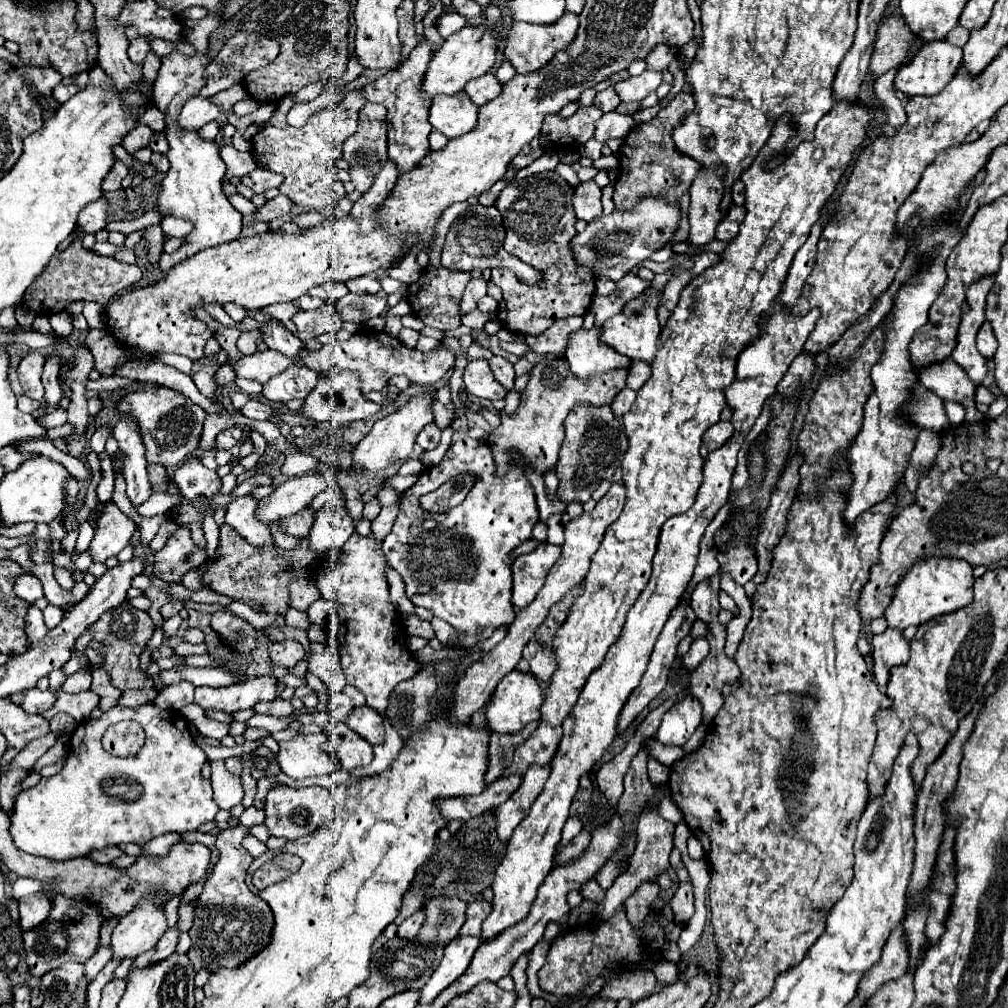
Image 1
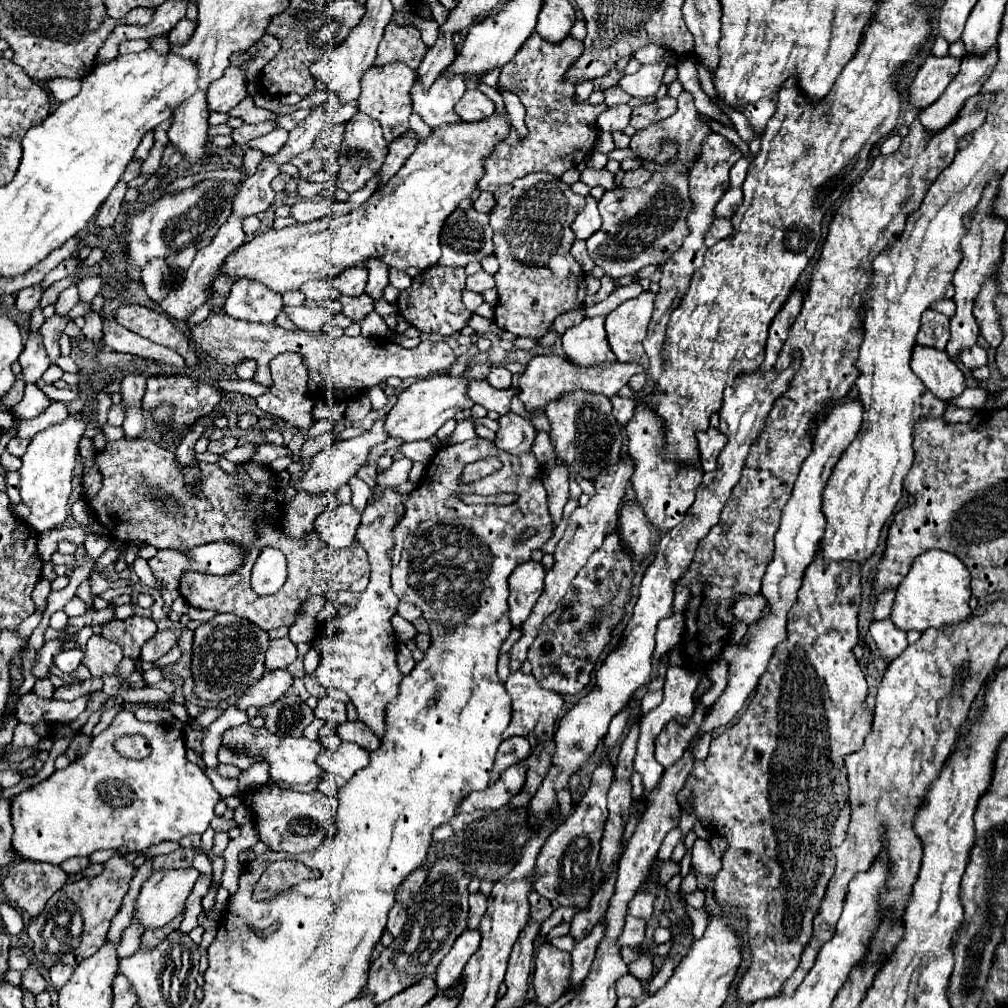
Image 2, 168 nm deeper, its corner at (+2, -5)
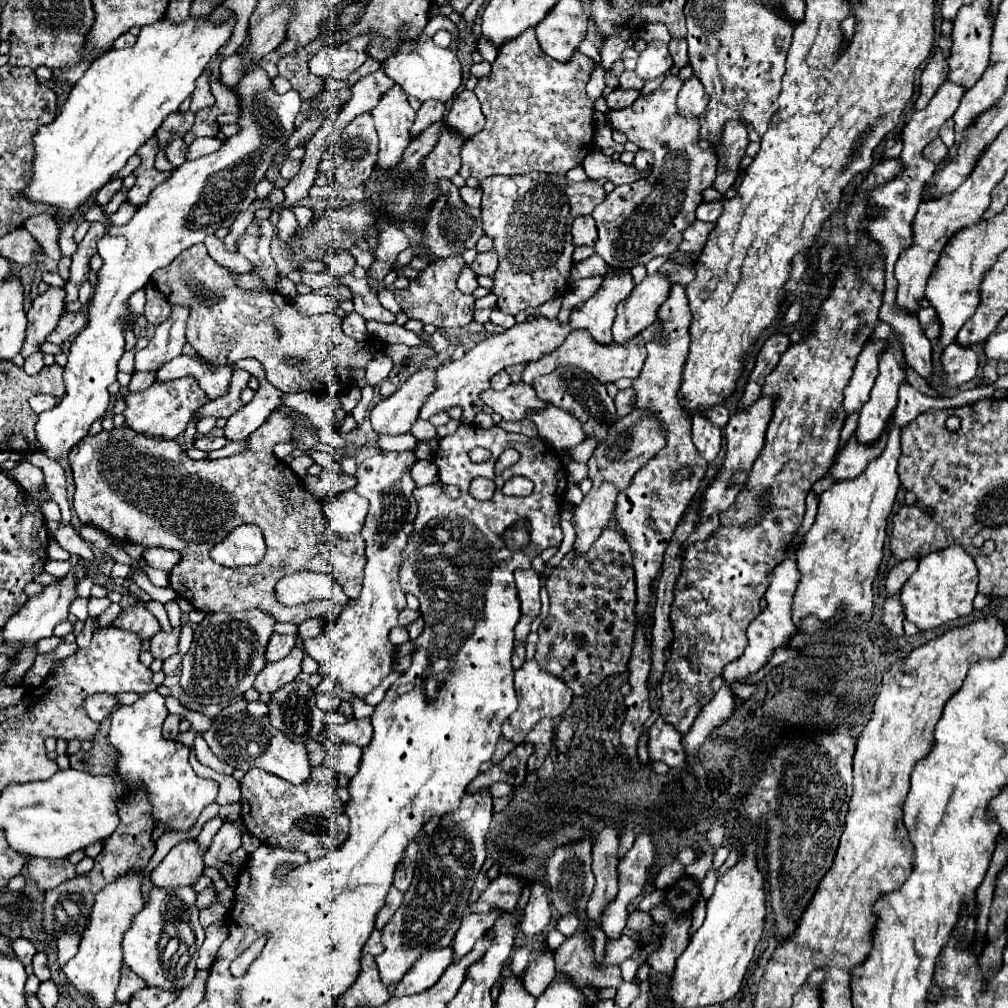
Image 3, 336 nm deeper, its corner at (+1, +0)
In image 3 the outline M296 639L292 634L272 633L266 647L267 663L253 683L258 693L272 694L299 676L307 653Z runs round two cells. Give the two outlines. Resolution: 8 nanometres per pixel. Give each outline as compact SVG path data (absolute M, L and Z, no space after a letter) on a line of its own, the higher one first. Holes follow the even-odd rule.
M272 633L266 647L266 661L275 662L285 658L297 645L296 639L296 636L292 634Z
M296 645L289 655L280 661L267 662L260 674L257 675L253 686L258 693L274 693L280 687L295 681L301 672L305 653L303 647Z

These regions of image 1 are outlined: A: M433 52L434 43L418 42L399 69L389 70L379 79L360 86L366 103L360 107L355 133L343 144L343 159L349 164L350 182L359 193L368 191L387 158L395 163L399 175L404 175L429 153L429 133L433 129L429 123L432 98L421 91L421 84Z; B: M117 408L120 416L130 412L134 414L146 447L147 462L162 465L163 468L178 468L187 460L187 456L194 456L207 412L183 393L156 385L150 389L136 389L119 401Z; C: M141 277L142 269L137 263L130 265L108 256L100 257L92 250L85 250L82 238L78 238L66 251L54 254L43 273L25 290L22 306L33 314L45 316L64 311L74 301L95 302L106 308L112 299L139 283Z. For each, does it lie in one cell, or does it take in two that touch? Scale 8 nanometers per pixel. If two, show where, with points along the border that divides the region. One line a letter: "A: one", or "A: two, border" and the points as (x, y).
A: two, border (366, 102), (379, 102), (385, 107), (388, 157)
B: one
C: one

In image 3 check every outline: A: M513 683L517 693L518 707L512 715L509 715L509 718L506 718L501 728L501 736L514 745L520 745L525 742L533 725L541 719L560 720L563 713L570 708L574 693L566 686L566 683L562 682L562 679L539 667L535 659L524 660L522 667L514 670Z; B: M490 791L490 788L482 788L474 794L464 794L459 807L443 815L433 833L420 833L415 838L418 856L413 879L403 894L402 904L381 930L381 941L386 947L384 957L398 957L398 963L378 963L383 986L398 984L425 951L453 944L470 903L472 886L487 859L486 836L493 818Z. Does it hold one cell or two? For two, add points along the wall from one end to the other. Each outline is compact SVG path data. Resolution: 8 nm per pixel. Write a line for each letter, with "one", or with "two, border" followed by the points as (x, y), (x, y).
A: one
B: one

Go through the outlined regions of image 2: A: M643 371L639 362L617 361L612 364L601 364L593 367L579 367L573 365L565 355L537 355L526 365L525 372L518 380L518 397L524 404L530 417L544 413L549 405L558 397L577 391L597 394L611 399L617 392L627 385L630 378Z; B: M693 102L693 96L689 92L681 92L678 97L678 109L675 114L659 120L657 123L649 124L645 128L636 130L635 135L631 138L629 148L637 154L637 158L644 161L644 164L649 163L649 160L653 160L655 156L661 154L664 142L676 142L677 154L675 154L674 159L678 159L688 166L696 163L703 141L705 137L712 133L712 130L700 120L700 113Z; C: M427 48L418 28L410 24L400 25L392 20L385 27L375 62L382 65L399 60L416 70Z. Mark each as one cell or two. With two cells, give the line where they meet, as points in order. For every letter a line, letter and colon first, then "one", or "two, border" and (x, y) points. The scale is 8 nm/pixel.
A: one
B: one
C: one

